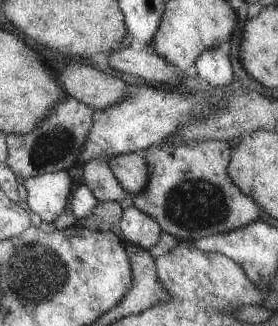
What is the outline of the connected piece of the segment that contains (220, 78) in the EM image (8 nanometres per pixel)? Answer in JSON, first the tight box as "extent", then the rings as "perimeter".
{"extent":[193,41,232,87],"perimeter":[[[219,41],[200,52],[193,61],[197,77],[205,80],[211,87],[228,85],[232,76],[227,52],[229,52],[228,41]]]}

